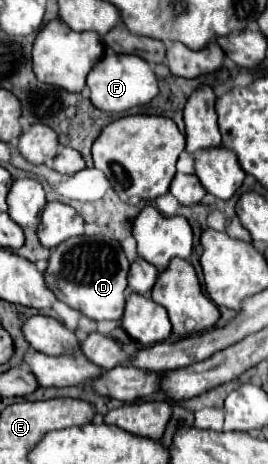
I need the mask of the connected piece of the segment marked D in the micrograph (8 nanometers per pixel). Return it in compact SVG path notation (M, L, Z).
M76 236L52 250L44 278L58 300L90 320L120 320L126 300L128 266L130 262L118 240L106 236Z

